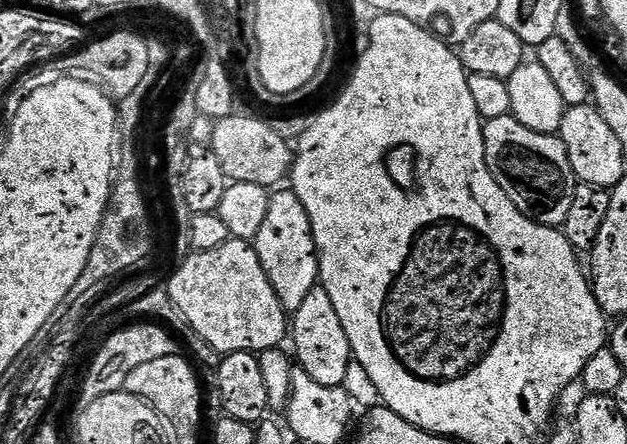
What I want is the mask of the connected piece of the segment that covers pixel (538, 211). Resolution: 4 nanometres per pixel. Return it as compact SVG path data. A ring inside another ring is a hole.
M510 114L486 120L483 140L489 173L493 173L497 185L505 189L509 201L533 221L546 227L562 228L573 205L577 180L573 165L569 165L569 153L565 153L565 145L558 134L542 135L525 129L525 125Z

